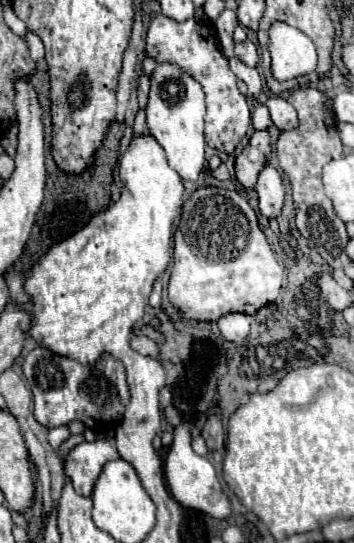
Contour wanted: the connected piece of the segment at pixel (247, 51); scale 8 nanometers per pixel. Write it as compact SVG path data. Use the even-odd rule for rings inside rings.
M245 39L245 41L239 43L239 45L235 45L235 55L237 55L245 65L249 65L249 67L255 67L257 61L259 61L257 47L255 47L255 43L249 41L249 39Z

